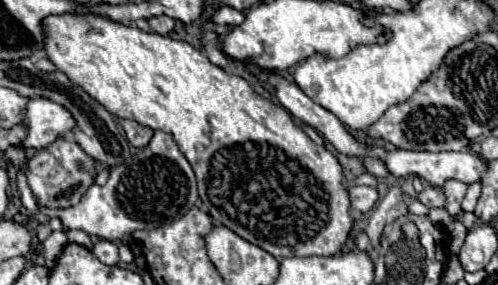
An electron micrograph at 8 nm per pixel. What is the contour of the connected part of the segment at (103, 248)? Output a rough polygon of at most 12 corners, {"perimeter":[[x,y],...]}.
{"perimeter":[[94,240],[90,252],[104,264],[118,264],[118,246]]}

